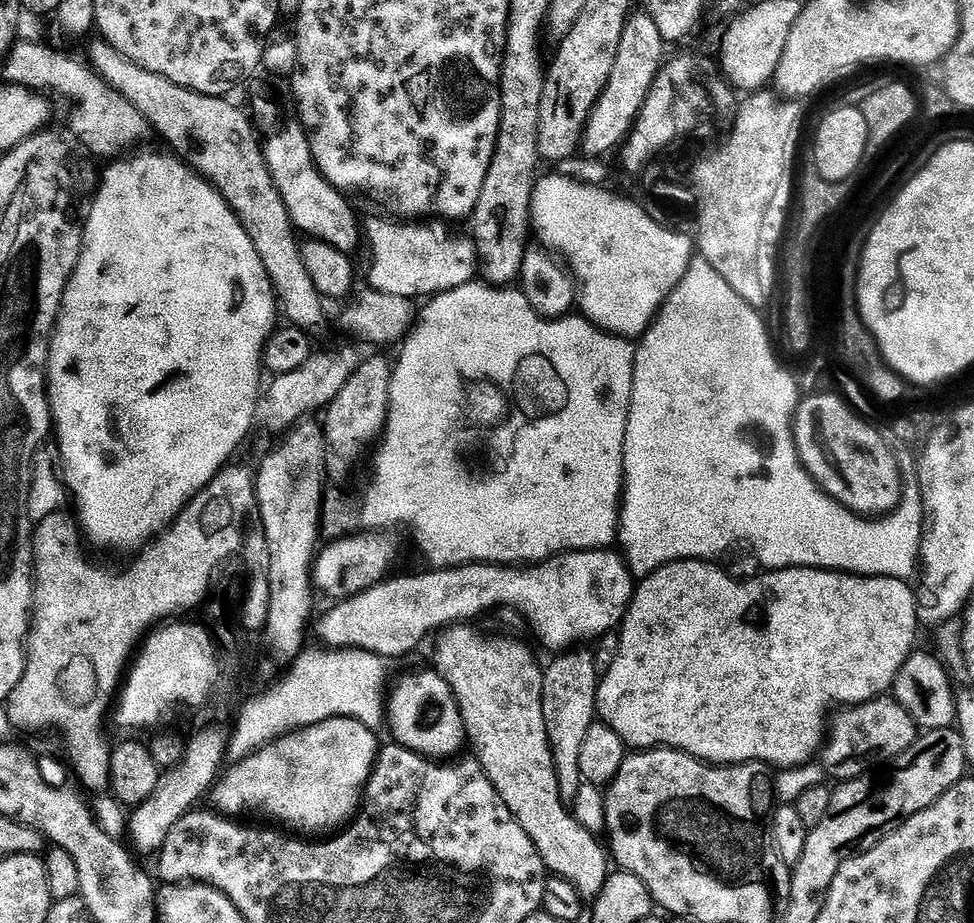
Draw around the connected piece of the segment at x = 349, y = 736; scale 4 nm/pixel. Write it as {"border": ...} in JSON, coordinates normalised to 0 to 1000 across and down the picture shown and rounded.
{"border":[[[357,776],[341,777],[329,784],[306,790],[257,816],[253,822],[239,827],[234,832],[235,836],[231,835],[220,850],[221,879],[234,886],[268,884],[271,888],[280,888],[283,892],[280,894],[301,897],[304,900],[301,902],[304,904],[337,901],[345,896],[348,898],[356,894],[371,874],[374,856],[378,853],[378,845],[388,822],[386,798],[387,794],[376,788],[372,781]]]}

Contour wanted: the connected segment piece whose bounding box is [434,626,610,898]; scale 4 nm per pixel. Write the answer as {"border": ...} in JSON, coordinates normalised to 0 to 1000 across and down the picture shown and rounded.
{"border":[[[461,678],[451,686],[448,698],[447,727],[460,741],[472,766],[479,809],[485,809],[489,818],[492,835],[505,848],[507,856],[520,869],[524,882],[540,899],[548,912],[552,925],[559,932],[560,941],[567,949],[584,953],[601,973],[611,973],[626,948],[625,924],[612,912],[612,906],[601,898],[587,883],[579,878],[575,866],[575,853],[571,843],[571,827],[567,820],[567,809],[561,795],[561,778],[556,778],[556,743],[559,729],[555,720],[550,720],[546,706],[530,693],[517,689],[500,689],[485,680],[489,678]]]}

